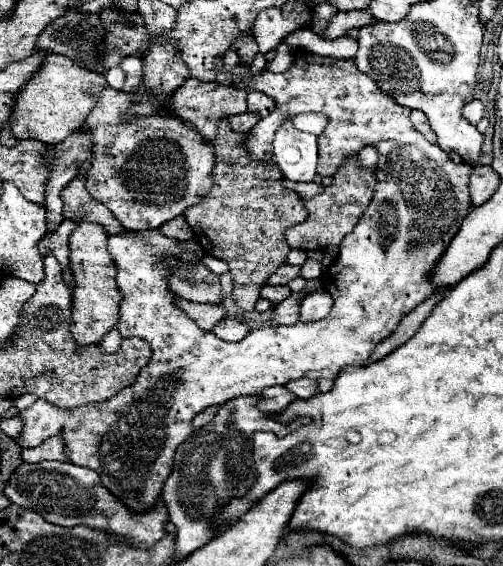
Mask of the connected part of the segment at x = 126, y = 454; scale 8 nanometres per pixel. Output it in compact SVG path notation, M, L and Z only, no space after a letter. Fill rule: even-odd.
M296 54L292 66L282 72L282 74L272 74L272 72L264 72L264 74L256 74L252 78L254 82L254 90L258 92L264 92L268 94L270 98L274 98L276 106L274 106L274 114L270 114L268 118L262 118L252 130L246 132L246 138L244 138L244 144L248 150L270 150L270 144L274 140L274 130L278 130L282 126L282 122L286 122L286 118L294 116L294 114L304 114L304 112L318 112L318 114L324 114L328 118L328 126L326 130L318 136L318 150L320 150L320 160L318 160L318 174L320 176L332 176L336 172L336 168L342 164L344 158L348 158L350 154L362 150L364 146L372 144L378 148L380 152L380 160L378 160L378 166L376 166L376 186L374 186L374 198L370 202L370 206L366 208L366 212L362 214L360 222L356 224L356 228L346 234L346 238L342 240L340 244L340 252L336 256L336 260L328 266L328 272L326 276L322 278L322 288L328 288L328 292L332 294L334 298L334 306L332 306L332 312L328 318L324 320L318 320L318 322L312 322L312 324L302 324L302 322L296 322L294 326L270 326L270 328L260 328L260 330L250 330L240 342L224 342L220 340L214 332L206 332L206 330L200 330L196 326L194 320L190 320L174 302L172 302L172 290L168 288L168 268L166 264L162 264L162 256L178 256L182 260L188 260L188 262L198 262L200 256L196 254L188 254L184 250L178 248L178 242L172 240L172 238L166 238L164 234L158 234L158 230L154 232L130 232L128 236L110 236L108 238L108 252L118 268L118 278L116 278L116 284L118 284L118 292L122 294L122 302L120 302L120 320L118 320L118 330L122 338L138 337L142 340L146 340L152 348L152 358L150 362L142 368L142 372L138 374L136 382L132 386L126 386L122 388L118 394L114 394L112 398L104 400L104 402L96 402L96 404L82 404L82 406L76 406L76 408L58 408L58 406L52 406L50 402L46 400L36 400L34 406L30 406L28 410L24 410L20 416L24 420L24 430L22 430L22 436L20 436L20 446L24 448L32 448L32 446L38 446L42 444L46 438L52 438L52 436L60 436L66 444L66 448L70 450L70 456L72 456L72 462L78 464L78 466L86 466L86 468L92 468L100 474L102 482L108 486L110 492L114 492L122 502L126 502L126 506L130 506L130 510L134 512L140 512L140 510L146 510L150 506L154 506L154 502L158 500L162 488L164 488L164 482L166 478L170 476L170 470L172 470L172 460L174 460L174 452L178 448L178 444L182 444L190 432L192 432L192 420L198 412L202 412L204 408L212 406L212 404L224 404L226 400L232 400L236 396L242 396L242 394L250 394L250 396L258 396L264 388L268 386L278 386L278 384L286 384L290 380L296 380L296 378L336 378L336 374L340 372L342 366L364 366L366 360L370 358L370 354L374 352L374 348L386 338L390 336L396 328L398 328L398 322L402 320L404 314L408 314L414 306L418 306L422 300L426 300L430 294L434 294L436 286L432 284L432 272L436 268L436 264L440 262L442 254L446 252L446 248L450 246L450 240L456 236L456 232L460 230L462 226L462 220L466 218L468 210L472 208L472 200L470 200L470 192L468 192L468 178L470 178L470 172L472 172L472 166L470 164L456 164L450 160L450 156L440 150L436 144L430 144L426 138L422 138L422 134L418 134L412 124L410 124L410 110L408 108L402 108L398 106L396 102L392 102L392 98L388 94L382 94L376 86L374 80L366 78L366 74L362 74L356 66L354 66L354 60L332 60L332 58L324 58L324 56L316 56L316 54Z

